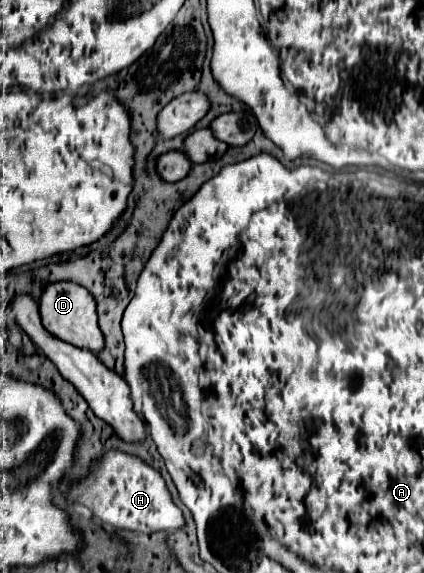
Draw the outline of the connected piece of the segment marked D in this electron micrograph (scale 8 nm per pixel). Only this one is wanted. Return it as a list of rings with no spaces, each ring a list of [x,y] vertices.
[[[67,281],[47,285],[41,295],[41,301],[39,301],[39,313],[43,319],[43,327],[51,335],[55,335],[75,347],[87,349],[91,353],[103,351],[103,333],[99,331],[99,325],[97,325],[95,299],[89,295],[89,291],[85,287],[81,287],[77,283],[67,283]]]

